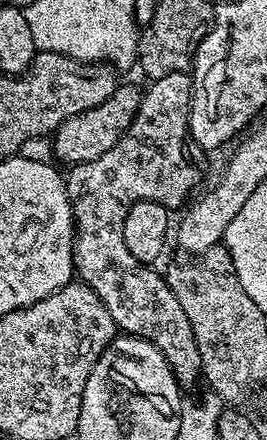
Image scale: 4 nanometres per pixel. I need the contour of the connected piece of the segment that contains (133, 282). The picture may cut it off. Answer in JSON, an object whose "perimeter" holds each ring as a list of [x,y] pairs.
{"perimeter":[[[185,71],[168,73],[168,77],[155,79],[149,86],[142,91],[140,109],[120,141],[116,141],[104,157],[96,157],[96,161],[73,164],[69,168],[70,175],[68,171],[65,176],[66,192],[74,214],[74,270],[77,278],[91,287],[100,301],[104,301],[104,309],[112,313],[115,328],[121,334],[135,335],[137,339],[146,339],[154,345],[166,358],[179,388],[187,389],[202,379],[200,349],[196,349],[192,325],[188,325],[188,317],[184,309],[180,309],[180,301],[176,301],[176,293],[172,293],[169,282],[128,253],[128,245],[124,245],[124,217],[128,217],[131,205],[140,201],[156,201],[177,209],[201,185],[200,148],[190,136],[190,97],[194,94],[194,79]]]}

